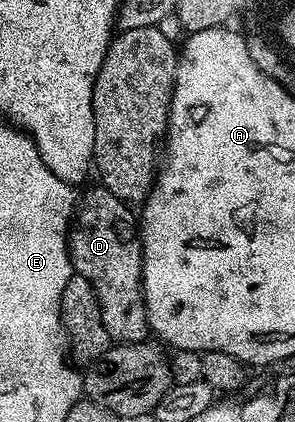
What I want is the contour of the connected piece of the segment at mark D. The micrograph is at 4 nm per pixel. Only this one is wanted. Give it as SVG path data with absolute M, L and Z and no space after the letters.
M96 185L93 191L88 191L84 195L84 200L80 203L80 212L77 213L76 219L74 215L74 222L70 227L70 234L68 236L68 256L72 258L72 270L75 274L86 277L86 281L90 281L90 285L94 285L94 293L100 302L100 312L102 313L102 325L106 325L106 333L109 340L113 344L119 345L122 343L142 343L149 338L150 328L148 325L148 310L144 304L144 248L140 241L140 232L138 230L137 220L132 219L129 208L121 202L120 199L114 197L114 193L110 193L102 185Z

